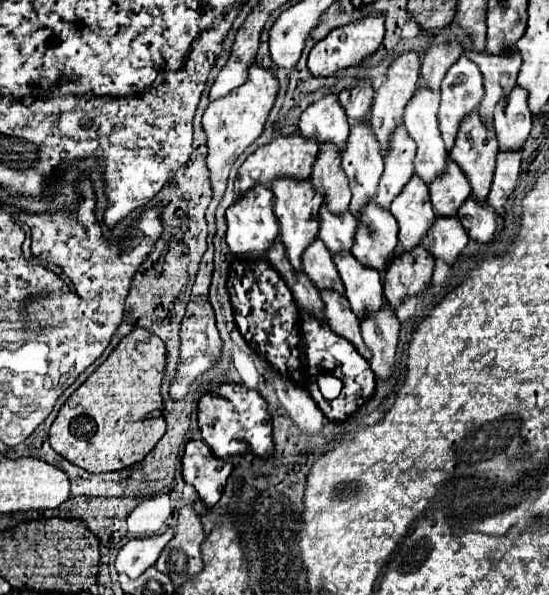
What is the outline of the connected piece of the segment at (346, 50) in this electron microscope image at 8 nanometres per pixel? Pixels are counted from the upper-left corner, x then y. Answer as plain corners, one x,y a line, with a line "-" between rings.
368,16
354,24
350,22
348,26
340,26
312,48
310,58
308,58
308,70
312,72
312,76
322,78
322,76
332,76
340,70
358,66
364,58
368,58
370,54
378,50
382,40
384,40
384,18
380,16

